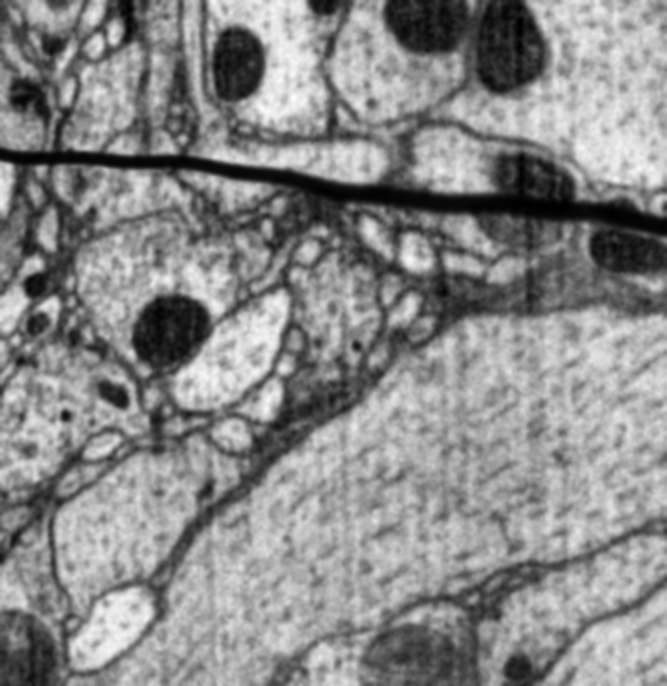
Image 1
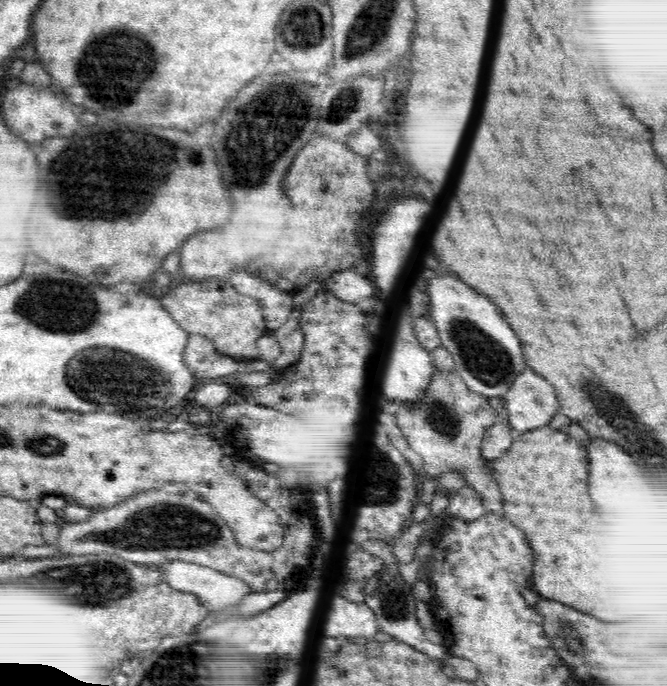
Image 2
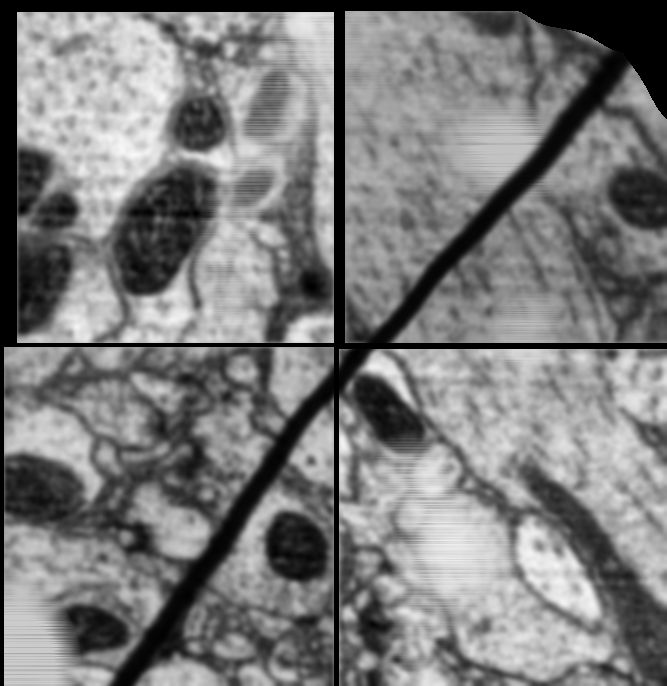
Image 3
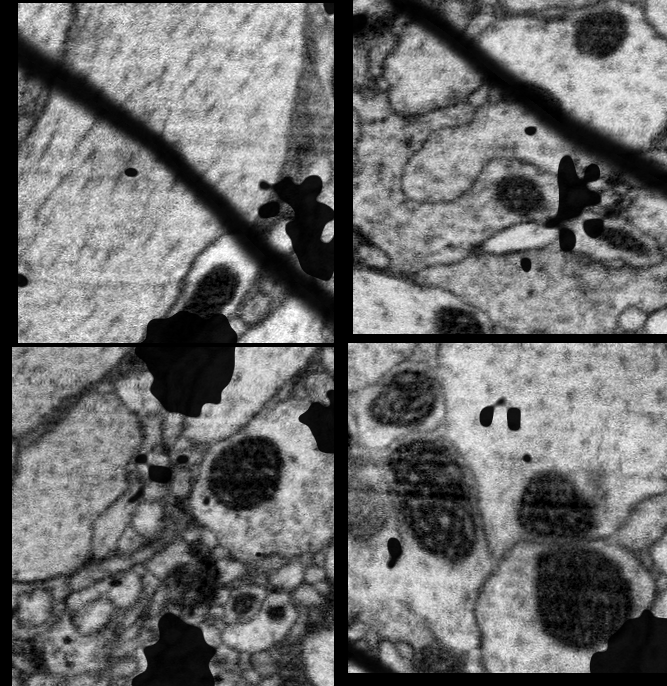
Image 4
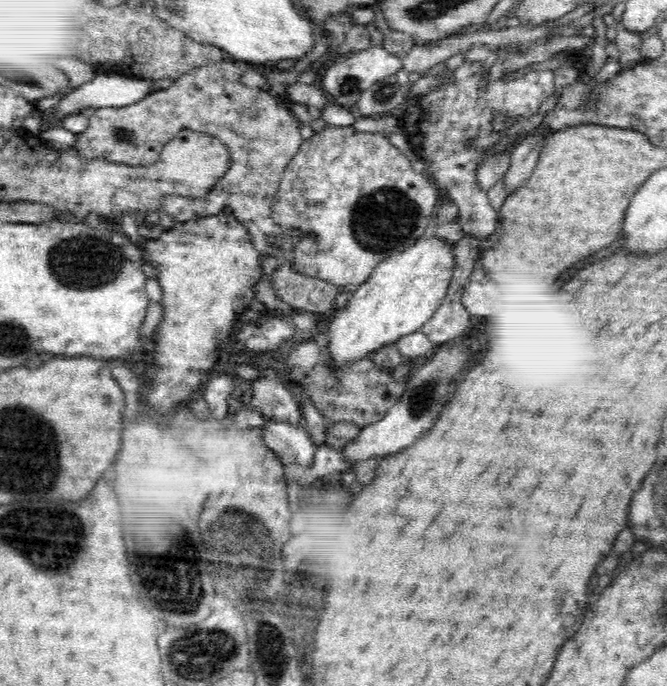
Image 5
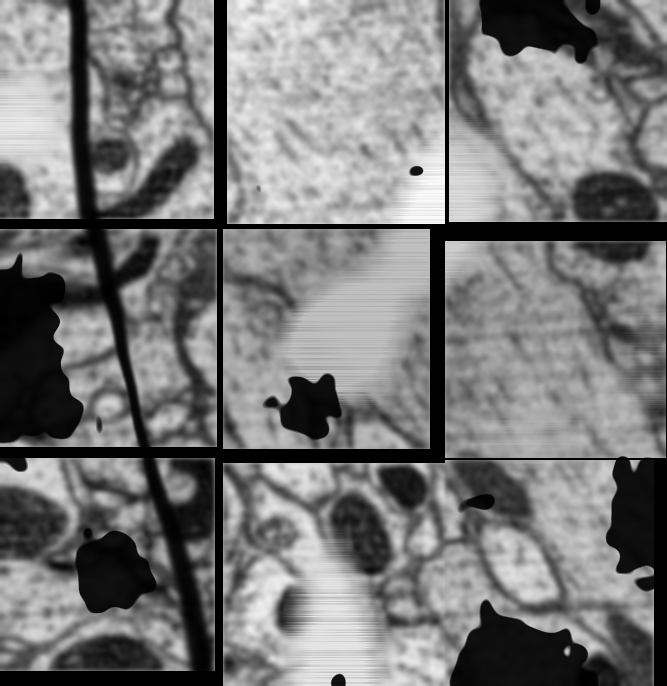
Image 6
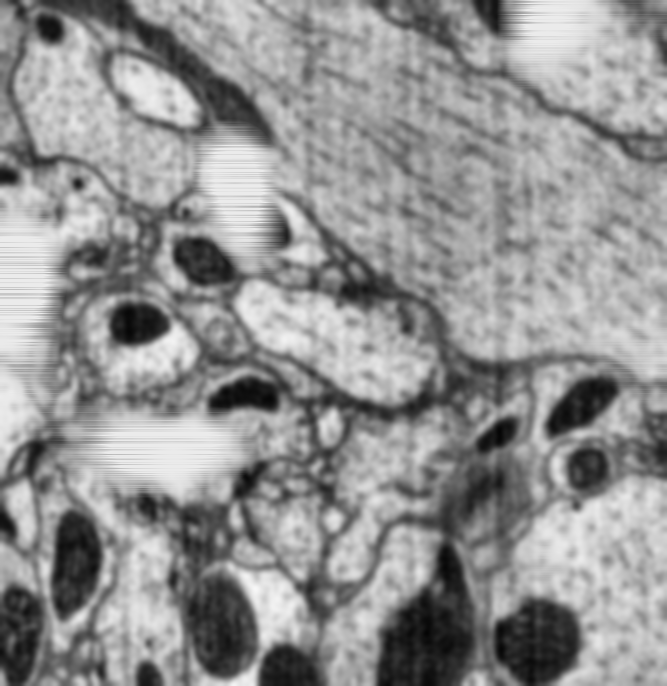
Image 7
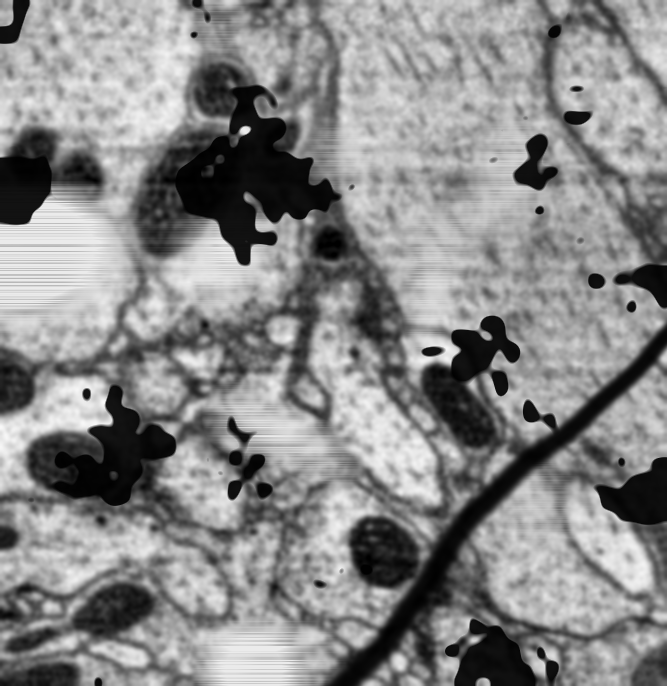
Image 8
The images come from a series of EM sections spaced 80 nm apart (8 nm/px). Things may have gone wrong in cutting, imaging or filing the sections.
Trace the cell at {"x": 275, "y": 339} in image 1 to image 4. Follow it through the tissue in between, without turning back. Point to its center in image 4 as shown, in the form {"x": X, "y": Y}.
{"x": 239, "y": 380}

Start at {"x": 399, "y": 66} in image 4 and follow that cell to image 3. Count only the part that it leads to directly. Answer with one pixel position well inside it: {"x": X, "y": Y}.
{"x": 164, "y": 528}

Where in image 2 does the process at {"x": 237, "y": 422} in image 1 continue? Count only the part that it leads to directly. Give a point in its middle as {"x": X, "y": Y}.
{"x": 531, "y": 402}

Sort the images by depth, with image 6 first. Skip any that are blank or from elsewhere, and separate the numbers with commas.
6, 7, 2, 3, 8, 4, 5, 1

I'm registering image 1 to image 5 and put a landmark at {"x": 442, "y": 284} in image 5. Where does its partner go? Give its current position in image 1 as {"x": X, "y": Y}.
{"x": 224, "y": 397}

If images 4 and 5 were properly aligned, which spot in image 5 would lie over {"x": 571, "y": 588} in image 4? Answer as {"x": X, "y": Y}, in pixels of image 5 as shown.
{"x": 28, "y": 462}

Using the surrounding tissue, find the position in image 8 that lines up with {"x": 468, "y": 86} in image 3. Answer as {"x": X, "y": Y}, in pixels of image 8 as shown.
{"x": 478, "y": 39}

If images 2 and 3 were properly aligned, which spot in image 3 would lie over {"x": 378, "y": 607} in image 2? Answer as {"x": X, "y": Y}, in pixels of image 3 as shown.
{"x": 308, "y": 681}

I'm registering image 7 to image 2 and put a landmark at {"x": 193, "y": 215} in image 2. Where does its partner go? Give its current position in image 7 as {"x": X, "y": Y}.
{"x": 394, "y": 564}

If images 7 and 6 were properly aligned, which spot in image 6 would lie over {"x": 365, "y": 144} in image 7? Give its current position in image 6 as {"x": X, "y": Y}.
{"x": 476, "y": 378}

